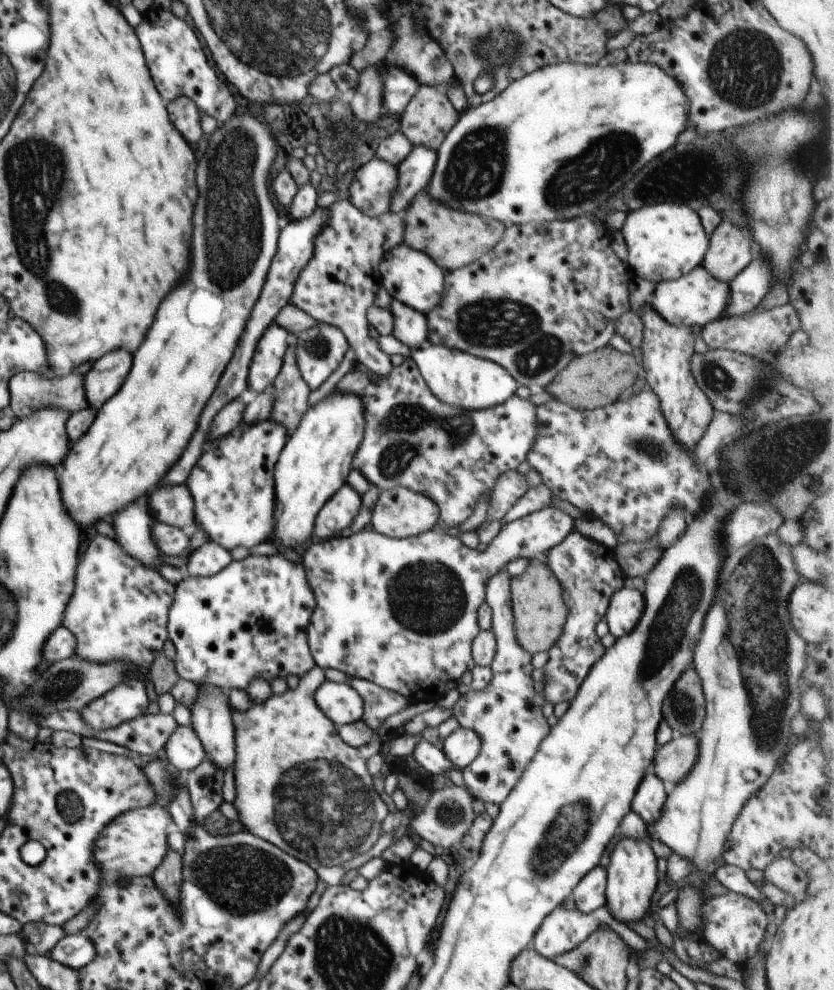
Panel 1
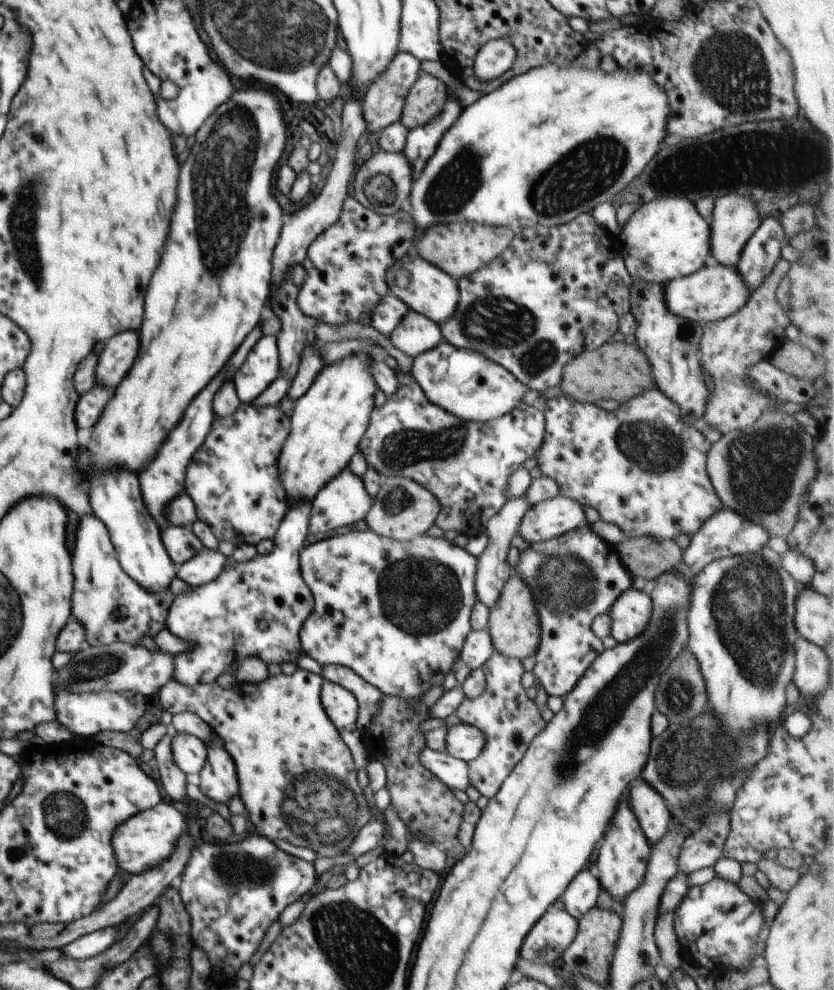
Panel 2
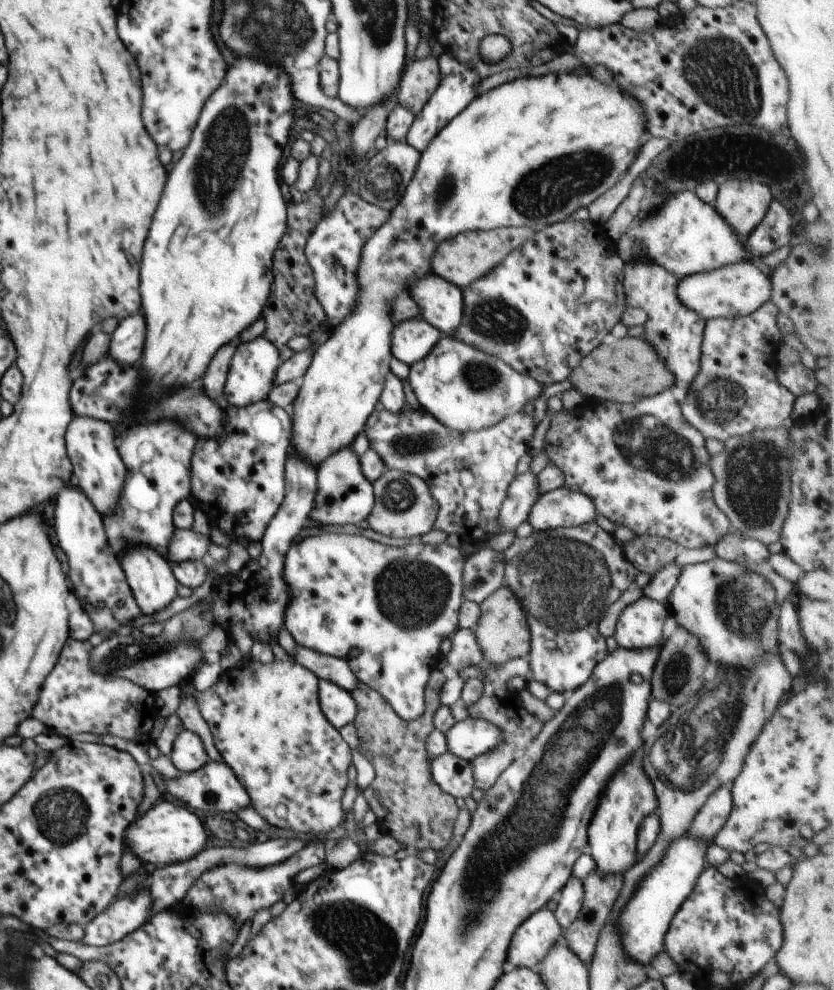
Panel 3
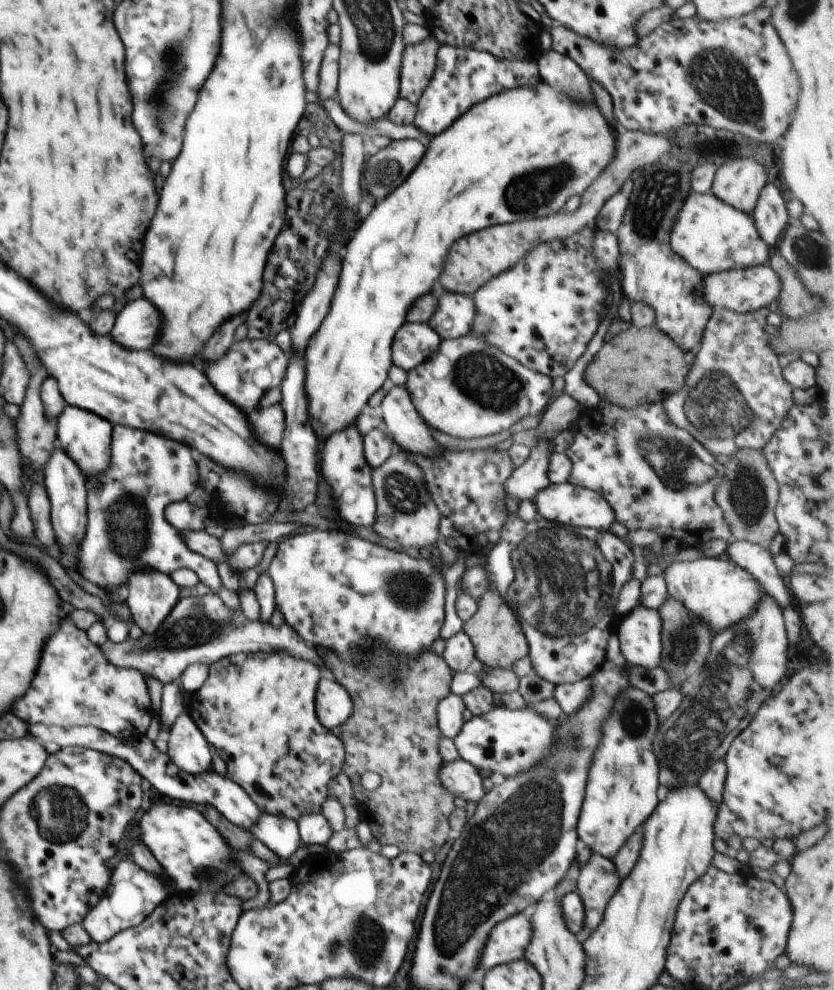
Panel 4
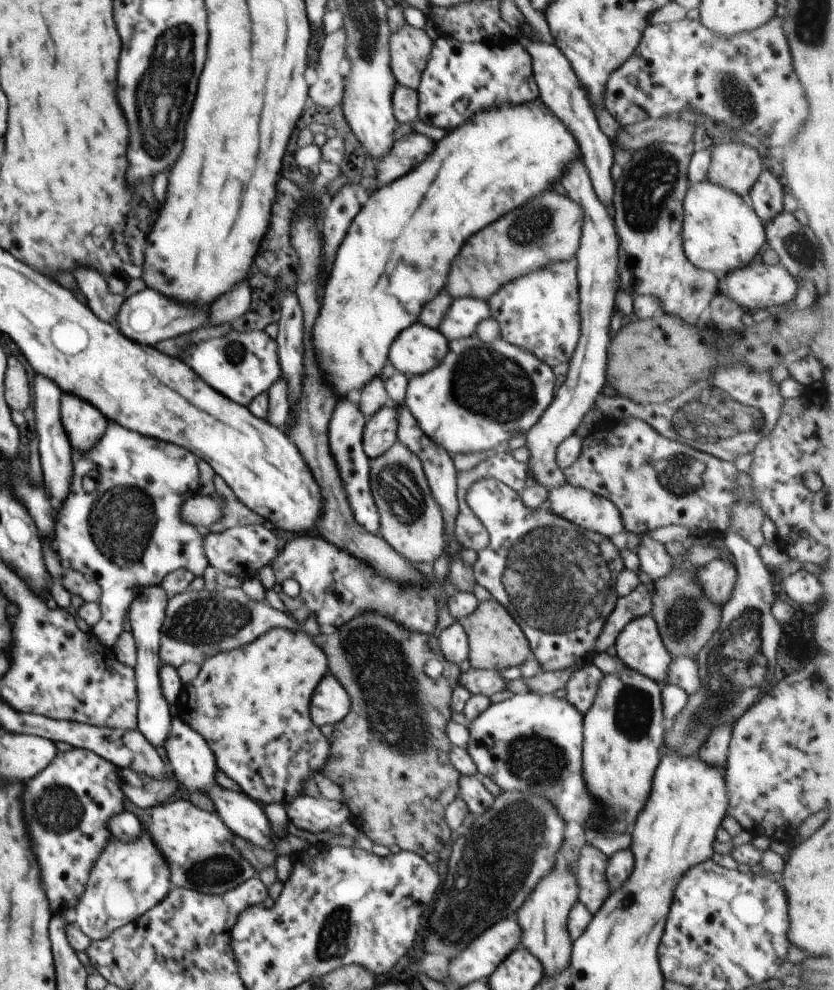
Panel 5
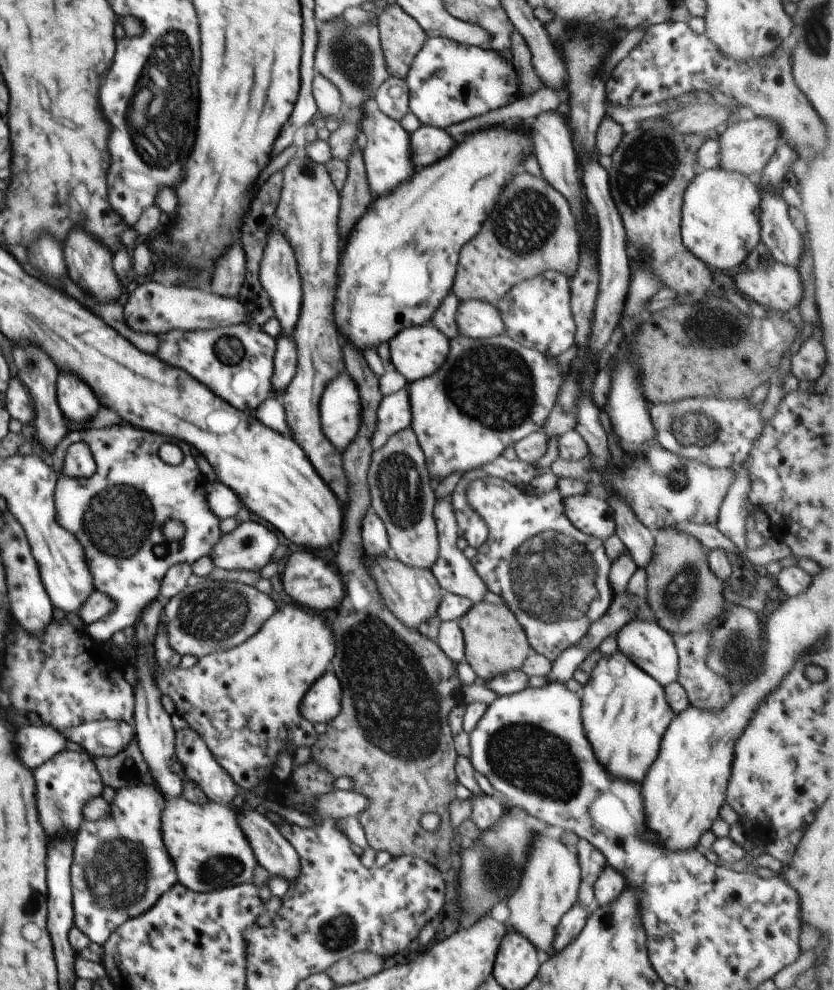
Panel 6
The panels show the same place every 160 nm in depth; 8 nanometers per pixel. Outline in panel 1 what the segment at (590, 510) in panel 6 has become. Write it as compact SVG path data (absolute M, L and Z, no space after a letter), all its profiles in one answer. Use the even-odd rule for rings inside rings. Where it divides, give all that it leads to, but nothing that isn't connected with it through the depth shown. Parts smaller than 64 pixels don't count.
M552 505L542 510L530 513L528 516L516 519L515 521L505 523L502 530L489 544L484 552L478 549L470 549L460 541L460 537L451 536L446 531L432 528L419 534L418 536L408 537L405 539L393 539L384 536L375 530L363 530L352 533L348 537L332 537L326 539L325 542L319 544L311 544L310 548L302 555L302 565L305 570L306 580L313 590L317 605L311 614L310 624L307 628L307 641L315 664L320 668L336 668L352 678L366 679L374 684L391 690L412 700L412 703L421 701L434 701L445 695L445 692L451 688L455 688L460 684L460 677L466 670L472 670L476 664L472 654L472 643L476 635L481 631L479 627L478 609L485 601L485 588L487 582L496 574L507 567L509 562L514 559L534 559L545 554L560 544L568 534L575 528L575 520L571 512L563 511Z

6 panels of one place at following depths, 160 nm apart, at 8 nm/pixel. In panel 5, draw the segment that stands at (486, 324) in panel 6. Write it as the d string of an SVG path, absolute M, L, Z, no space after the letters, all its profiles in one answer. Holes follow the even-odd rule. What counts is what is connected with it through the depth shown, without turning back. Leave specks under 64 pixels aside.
M457 298L452 300L437 329L448 341L465 339L474 335L476 326L490 316L490 307L485 300Z

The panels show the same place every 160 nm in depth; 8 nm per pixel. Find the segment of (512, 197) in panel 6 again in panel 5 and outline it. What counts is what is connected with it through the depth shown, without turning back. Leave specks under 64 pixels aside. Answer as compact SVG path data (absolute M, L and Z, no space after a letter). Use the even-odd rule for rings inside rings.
M546 191L528 201L526 206L502 216L494 224L486 226L482 232L474 234L450 268L444 290L452 300L472 297L487 301L499 288L511 280L520 278L529 272L541 269L546 263L560 262L574 258L577 254L584 220L583 208L572 199L558 196L555 191Z

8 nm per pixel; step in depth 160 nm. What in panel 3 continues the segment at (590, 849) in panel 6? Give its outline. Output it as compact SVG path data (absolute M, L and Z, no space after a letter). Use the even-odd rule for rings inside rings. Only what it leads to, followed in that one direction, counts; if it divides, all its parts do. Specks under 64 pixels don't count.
M597 870L584 878L584 886L585 897L582 910L576 917L576 920L564 930L564 939L570 947L570 950L572 950L586 966L590 966L593 956L595 955L600 931L604 928L604 924L606 924L606 920L608 920L615 900L619 897L619 892L623 887L622 873L620 875L606 875Z

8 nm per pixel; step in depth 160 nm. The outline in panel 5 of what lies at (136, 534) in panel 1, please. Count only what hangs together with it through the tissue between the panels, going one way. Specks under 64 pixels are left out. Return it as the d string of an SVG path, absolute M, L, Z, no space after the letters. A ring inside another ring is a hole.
M61 394L60 414L71 447L81 453L92 450L108 426L106 418L92 404L72 394ZM160 584L153 587L146 587L133 603L128 611L128 618L131 624L131 633L135 638L137 646L137 663L134 668L138 695L137 725L138 730L148 739L150 744L155 747L166 742L171 729L172 716L170 715L169 704L164 698L159 672L161 660L159 655L160 641L162 636L161 628L166 618L166 609L170 600L168 593Z

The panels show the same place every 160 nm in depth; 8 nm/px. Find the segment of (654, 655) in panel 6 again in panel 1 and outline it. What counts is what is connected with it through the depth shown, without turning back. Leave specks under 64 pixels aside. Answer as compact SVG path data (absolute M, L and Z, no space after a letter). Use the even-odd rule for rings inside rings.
M629 583L611 598L605 619L609 632L617 639L629 635L637 627L645 611L645 596Z

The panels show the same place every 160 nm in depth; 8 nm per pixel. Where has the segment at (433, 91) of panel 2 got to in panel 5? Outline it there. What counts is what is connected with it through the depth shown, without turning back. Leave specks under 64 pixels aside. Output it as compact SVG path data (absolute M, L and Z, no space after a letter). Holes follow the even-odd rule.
M411 25L390 35L391 71L398 83L417 92L433 41L425 30Z

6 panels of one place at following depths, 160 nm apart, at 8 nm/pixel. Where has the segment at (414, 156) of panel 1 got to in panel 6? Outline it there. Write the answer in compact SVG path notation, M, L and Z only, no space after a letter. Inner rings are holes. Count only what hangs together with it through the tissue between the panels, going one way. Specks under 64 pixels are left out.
M428 37L408 72L409 112L421 125L448 128L452 124L498 110L518 96L516 70L511 60L488 47L459 44L446 38Z

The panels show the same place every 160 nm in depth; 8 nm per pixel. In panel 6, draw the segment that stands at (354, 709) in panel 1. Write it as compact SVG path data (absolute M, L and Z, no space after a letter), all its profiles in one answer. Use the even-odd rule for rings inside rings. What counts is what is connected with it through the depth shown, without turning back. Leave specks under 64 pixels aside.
M330 669L318 678L306 692L300 704L302 718L308 722L328 723L342 710L342 686Z

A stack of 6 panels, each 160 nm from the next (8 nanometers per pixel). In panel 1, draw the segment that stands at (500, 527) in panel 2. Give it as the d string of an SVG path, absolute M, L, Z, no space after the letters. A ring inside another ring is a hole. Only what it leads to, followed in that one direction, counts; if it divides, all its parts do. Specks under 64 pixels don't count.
M505 569L487 582L485 601L493 614L491 630L497 642L497 651L490 666L493 677L485 689L470 689L461 694L452 714L462 727L477 732L482 743L480 754L462 770L466 790L474 799L500 806L538 752L542 739L550 734L551 726L542 713L545 698L534 689L532 655L520 646L515 636L511 576Z

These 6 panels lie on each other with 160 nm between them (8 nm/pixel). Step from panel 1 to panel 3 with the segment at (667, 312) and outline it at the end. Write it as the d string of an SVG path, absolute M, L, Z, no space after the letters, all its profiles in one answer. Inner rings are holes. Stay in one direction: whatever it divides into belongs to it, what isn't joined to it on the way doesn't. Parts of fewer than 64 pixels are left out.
M740 261L726 264L710 272L696 273L679 280L677 286L678 300L702 318L734 318L758 310L765 302L771 300L772 283L770 277L762 272L758 264Z

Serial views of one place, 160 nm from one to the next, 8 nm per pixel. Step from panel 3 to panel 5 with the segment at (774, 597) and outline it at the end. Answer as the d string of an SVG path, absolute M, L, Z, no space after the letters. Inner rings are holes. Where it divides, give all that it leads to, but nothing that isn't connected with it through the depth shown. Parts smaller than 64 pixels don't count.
M649 533L640 534L639 538L636 552L640 562L639 571L646 573L652 582L662 576L668 576L672 568L672 558L668 556L665 546L650 538ZM724 558L712 560L698 567L697 574L696 582L702 586L706 598L720 605L730 600L737 578L737 570L731 561Z

